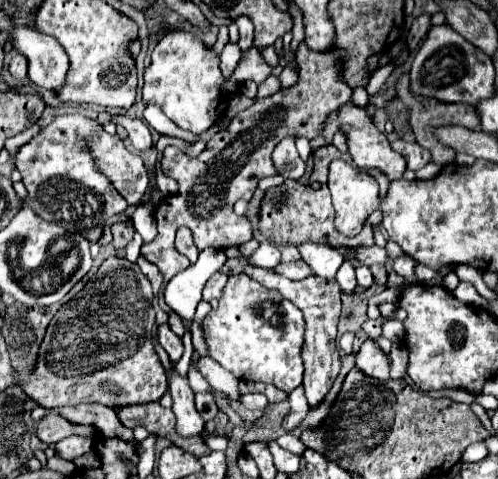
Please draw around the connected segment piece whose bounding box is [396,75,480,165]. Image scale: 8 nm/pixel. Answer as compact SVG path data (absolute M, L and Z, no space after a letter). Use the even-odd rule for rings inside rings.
M404 75L400 79L400 83L396 85L398 89L398 99L404 101L408 107L410 107L410 123L412 123L412 131L416 135L416 141L426 147L428 151L432 151L432 161L438 163L438 165L446 165L446 163L454 163L456 161L456 151L452 151L450 147L446 147L444 143L438 143L438 139L434 139L434 131L436 127L442 127L442 125L460 125L460 127L466 127L466 129L480 129L478 127L478 113L474 107L470 105L462 105L462 103L454 103L454 105L446 105L446 103L438 103L436 99L416 99L410 91L410 83L408 83L408 75ZM424 105L424 107L422 107Z

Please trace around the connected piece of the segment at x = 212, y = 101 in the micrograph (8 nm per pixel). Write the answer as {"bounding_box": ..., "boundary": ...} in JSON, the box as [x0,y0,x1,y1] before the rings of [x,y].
{"bounding_box":[142,31,270,135],"boundary":[[[168,31],[152,51],[152,65],[146,67],[142,97],[146,105],[158,105],[168,119],[178,127],[200,135],[210,129],[226,113],[228,103],[238,95],[236,91],[244,81],[264,83],[270,75],[270,67],[264,61],[260,51],[252,46],[240,60],[238,69],[228,81],[222,77],[218,67],[218,55],[212,49],[206,49],[192,33],[186,31]]]}

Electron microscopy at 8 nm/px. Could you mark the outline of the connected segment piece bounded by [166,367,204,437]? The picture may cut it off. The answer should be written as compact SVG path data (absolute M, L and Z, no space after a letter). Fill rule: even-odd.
M174 367L166 373L166 377L168 377L168 391L174 399L172 411L178 421L176 423L178 435L186 435L186 437L200 435L204 429L204 419L200 417L200 413L194 407L194 393L188 385L188 379L178 375Z

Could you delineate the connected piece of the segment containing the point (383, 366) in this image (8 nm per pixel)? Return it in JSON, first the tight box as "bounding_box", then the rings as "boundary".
{"bounding_box":[356,339,390,381],"boundary":[[[368,339],[362,343],[360,351],[356,353],[356,367],[374,379],[386,381],[390,377],[390,361],[388,357]]]}

